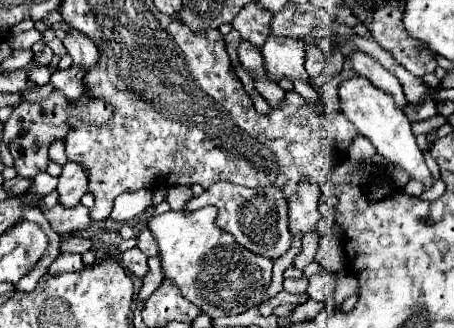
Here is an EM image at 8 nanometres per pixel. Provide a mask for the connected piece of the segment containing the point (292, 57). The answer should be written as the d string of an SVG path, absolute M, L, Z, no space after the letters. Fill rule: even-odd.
M270 36L262 46L262 56L268 74L272 80L290 78L290 80L308 80L304 70L304 56L306 44L300 38L286 38L286 36Z

